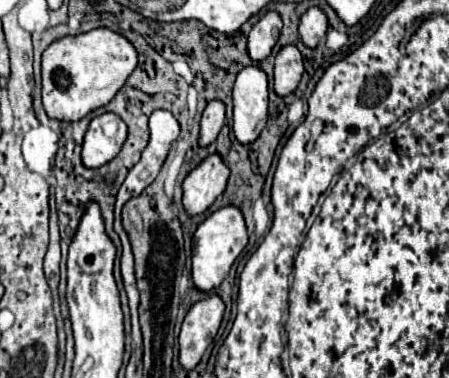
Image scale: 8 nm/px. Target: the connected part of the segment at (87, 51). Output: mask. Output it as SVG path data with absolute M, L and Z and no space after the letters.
M93 28L77 36L55 40L43 52L43 108L49 118L75 122L89 112L109 104L125 86L129 74L135 70L139 54L135 46L111 28Z

